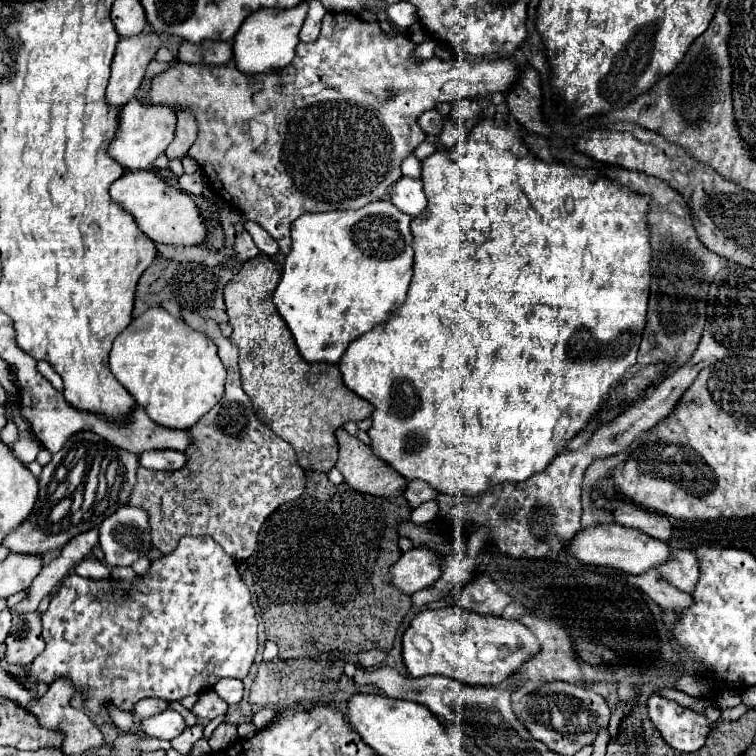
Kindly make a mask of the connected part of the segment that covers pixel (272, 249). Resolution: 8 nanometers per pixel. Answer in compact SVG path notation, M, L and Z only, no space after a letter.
M246 222L244 224L246 226L246 230L254 236L254 242L258 244L258 248L266 254L266 256L274 256L274 254L278 254L280 250L278 250L278 244L276 244L276 240L260 226L260 224L256 224L256 222Z

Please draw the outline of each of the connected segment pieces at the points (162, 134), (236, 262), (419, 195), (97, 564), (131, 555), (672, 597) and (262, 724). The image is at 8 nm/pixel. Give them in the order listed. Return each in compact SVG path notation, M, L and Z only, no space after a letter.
M174 58L170 62L156 62L156 60L152 60L148 64L148 70L146 70L146 76L142 80L140 90L134 94L134 98L118 114L116 136L108 144L108 156L112 156L118 164L122 164L128 170L150 170L154 160L160 154L164 154L168 144L174 140L176 114L170 108L166 108L166 106L142 106L140 104L140 92L144 92L148 88L146 80L150 80L154 74L158 74L160 70L166 70L166 68L176 64L176 62L180 62L180 60L178 58Z
M242 232L242 234L236 234L236 240L234 240L234 254L222 262L222 268L226 270L234 270L234 268L240 268L246 260L258 256L260 250L256 248L256 244L252 242L252 236L248 232Z
M402 176L394 186L392 186L392 202L398 210L402 210L404 214L416 218L420 216L420 212L426 210L428 200L424 196L422 190L422 180L414 180L414 178L406 178Z
M86 558L86 560L82 560L82 562L78 564L78 574L84 576L84 578L104 580L104 578L110 576L110 570L108 570L108 566L102 564L100 560L90 560L90 558Z
M122 506L118 508L112 516L108 516L102 524L100 524L100 546L106 554L106 564L108 566L132 566L132 562L136 562L142 554L140 550L150 550L150 526L148 526L148 516L142 508L134 508L134 506Z
M648 570L640 576L628 576L628 582L634 584L636 588L644 590L664 610L684 610L684 608L690 608L690 604L692 604L692 596L670 586L658 574L658 570Z
M262 708L262 710L258 710L258 712L252 716L252 724L254 724L258 730L262 730L262 728L266 728L266 726L274 720L274 716L276 716L276 710L272 710L272 708Z

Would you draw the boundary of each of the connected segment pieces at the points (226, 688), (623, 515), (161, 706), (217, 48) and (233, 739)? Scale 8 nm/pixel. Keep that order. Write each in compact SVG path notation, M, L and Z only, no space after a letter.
M222 678L218 680L212 688L212 692L216 692L222 700L226 700L228 704L236 704L242 700L242 690L244 690L244 684L242 680L238 678Z
M624 504L620 508L616 508L616 522L622 526L630 526L630 528L638 528L642 532L646 532L648 536L654 536L658 540L670 540L674 526L668 522L668 518L664 514L658 512L650 512L646 508L638 508L634 504Z
M148 698L148 700L140 700L140 704L136 704L136 708L132 708L132 716L136 720L144 720L148 716L154 716L158 712L164 712L166 710L166 700L160 700L160 698Z
M182 42L178 50L178 58L188 64L222 66L232 58L232 42L204 42L202 46Z
M228 722L220 724L220 726L212 732L212 736L210 736L210 740L208 740L208 744L210 744L210 748L212 748L214 752L226 750L228 746L232 746L232 744L236 744L236 742L238 742L236 726L234 726L234 724L228 724Z

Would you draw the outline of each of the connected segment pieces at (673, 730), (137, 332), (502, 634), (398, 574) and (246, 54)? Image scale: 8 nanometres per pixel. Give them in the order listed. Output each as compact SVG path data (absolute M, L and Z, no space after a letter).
M650 696L648 714L662 738L682 752L696 752L702 748L710 732L710 722L704 716L674 700L664 700L662 696Z
M162 306L148 308L118 334L110 350L110 372L156 424L174 430L190 428L214 408L226 380L216 344L170 316Z
M458 606L418 612L402 638L402 660L412 678L440 674L470 686L498 686L538 650L538 640L518 620L480 616Z
M412 548L404 552L392 568L392 586L400 592L414 594L430 588L440 578L440 558L428 548Z
M302 2L296 8L290 10L276 10L276 8L268 8L268 10L258 10L254 14L250 14L242 28L238 30L238 34L234 36L234 62L236 68L240 72L244 72L246 76L256 76L256 74L270 74L270 72L278 72L282 68L286 68L292 58L295 56L295 49L300 38L300 30L306 18L306 10L308 4Z

